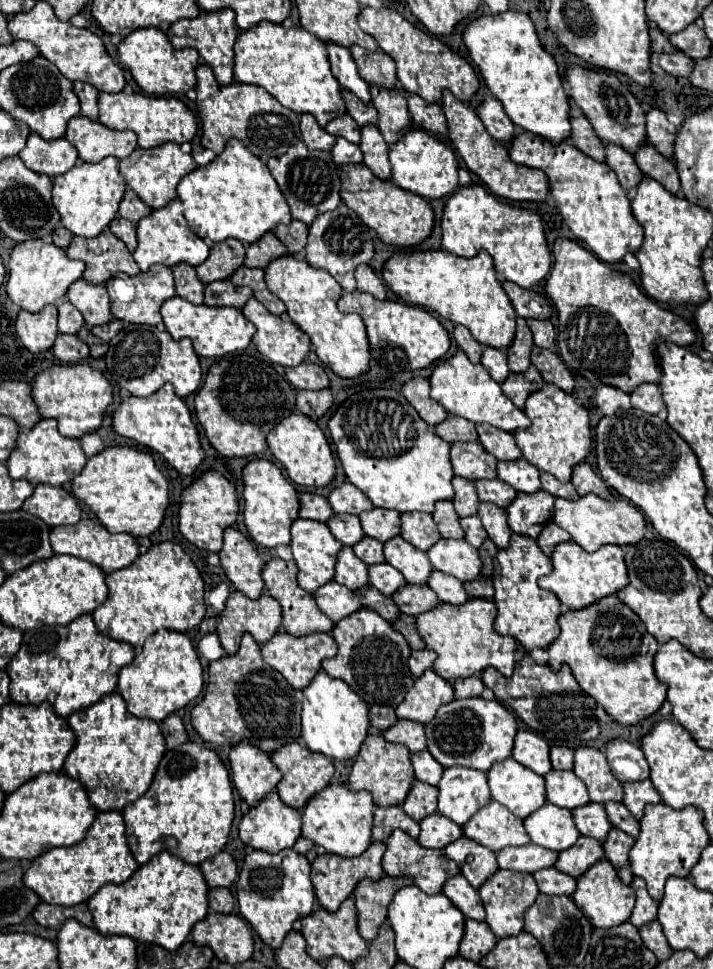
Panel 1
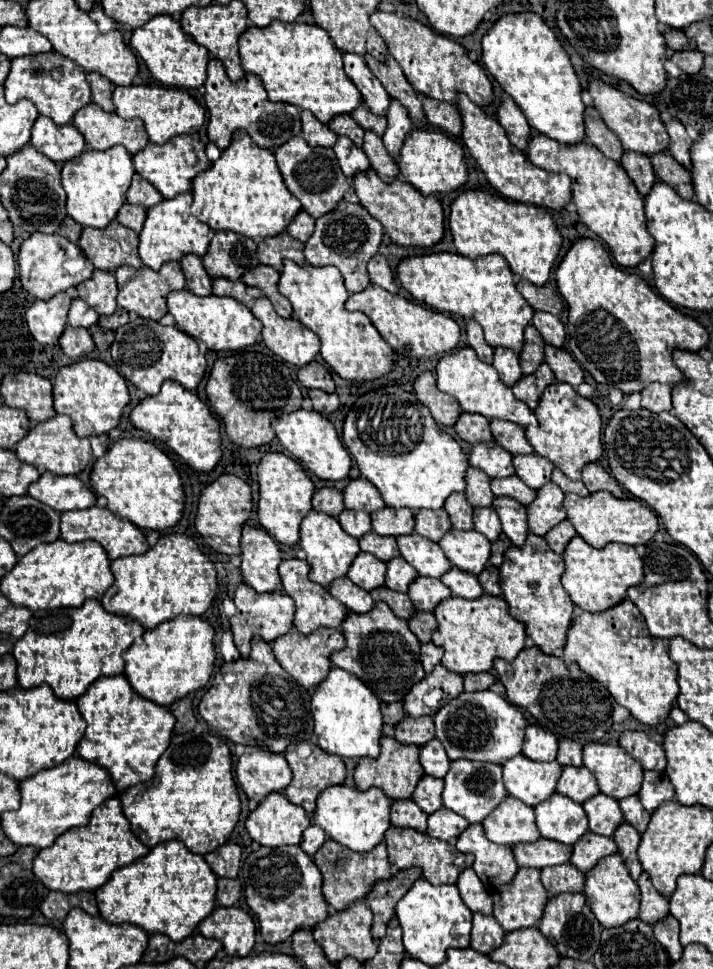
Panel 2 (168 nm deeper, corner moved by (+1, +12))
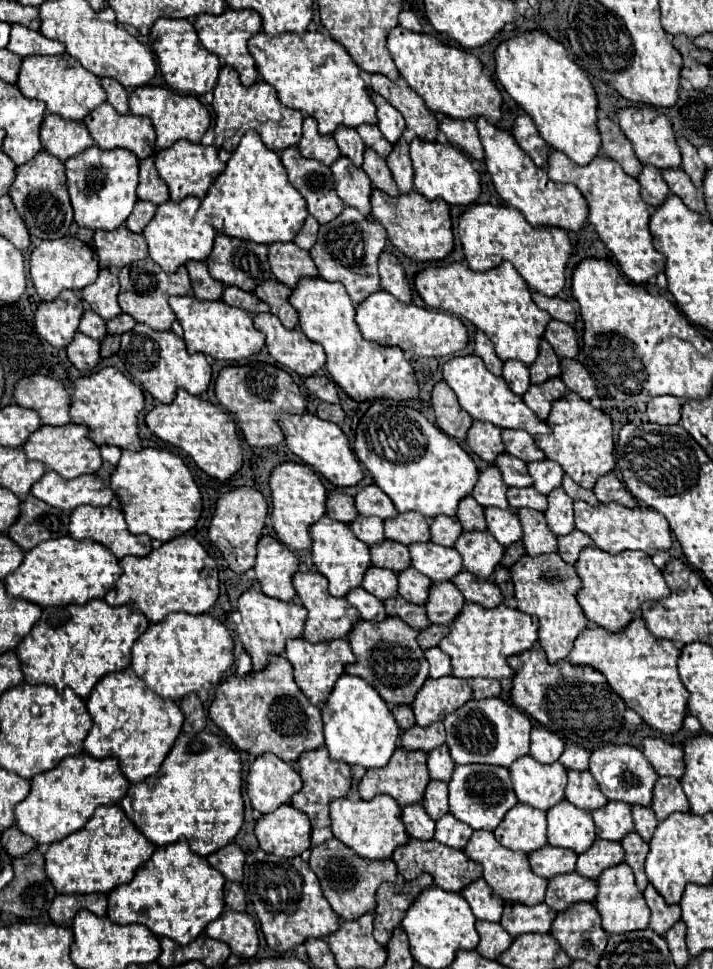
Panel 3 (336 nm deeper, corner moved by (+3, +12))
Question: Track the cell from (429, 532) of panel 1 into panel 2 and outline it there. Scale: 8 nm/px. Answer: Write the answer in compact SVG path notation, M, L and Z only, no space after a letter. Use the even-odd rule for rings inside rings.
M418 510L414 514L414 532L428 538L428 540L434 540L438 542L440 536L444 536L444 532L448 532L452 526L450 526L450 520L448 520L448 514L444 510Z

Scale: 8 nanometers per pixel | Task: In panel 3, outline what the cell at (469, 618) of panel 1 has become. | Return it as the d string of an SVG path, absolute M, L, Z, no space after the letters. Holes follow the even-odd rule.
M466 604L464 612L454 620L454 624L450 626L450 634L440 642L440 648L450 656L452 666L454 666L454 676L456 678L512 678L514 670L508 664L508 656L512 654L522 654L526 650L530 650L538 640L538 618L524 614L516 608L508 608L506 604L500 604L498 608L482 608L480 604Z

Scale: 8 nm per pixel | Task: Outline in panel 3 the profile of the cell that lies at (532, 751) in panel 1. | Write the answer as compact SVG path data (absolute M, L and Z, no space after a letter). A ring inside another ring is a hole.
M532 728L530 756L542 764L552 764L564 752L564 740L546 728Z

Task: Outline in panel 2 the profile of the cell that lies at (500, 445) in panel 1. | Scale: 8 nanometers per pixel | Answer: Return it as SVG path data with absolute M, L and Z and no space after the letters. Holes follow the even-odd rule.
M490 420L490 430L494 440L508 452L516 454L530 454L534 452L524 436L524 428L506 420Z

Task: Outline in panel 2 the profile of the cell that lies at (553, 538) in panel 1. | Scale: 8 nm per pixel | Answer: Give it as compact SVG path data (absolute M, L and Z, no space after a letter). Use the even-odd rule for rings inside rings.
M562 520L560 524L556 524L556 526L544 536L544 540L548 542L548 546L550 546L554 552L562 554L564 548L566 548L566 544L568 544L568 540L570 540L572 536L576 536L574 526L572 526L568 520Z

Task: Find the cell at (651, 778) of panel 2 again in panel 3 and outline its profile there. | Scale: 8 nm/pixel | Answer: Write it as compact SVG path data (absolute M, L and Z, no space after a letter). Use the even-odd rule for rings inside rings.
M658 778L658 784L654 788L652 810L660 822L666 820L672 812L690 812L690 804L678 780Z

